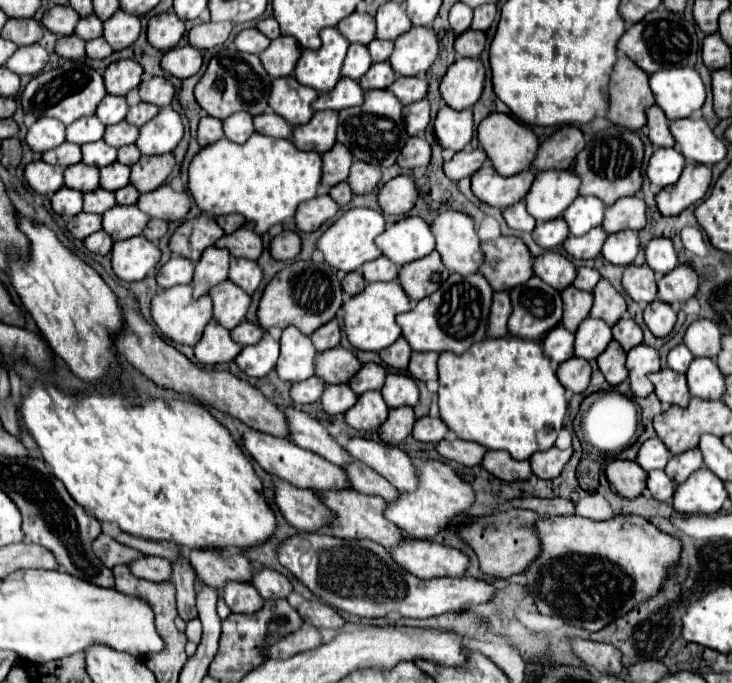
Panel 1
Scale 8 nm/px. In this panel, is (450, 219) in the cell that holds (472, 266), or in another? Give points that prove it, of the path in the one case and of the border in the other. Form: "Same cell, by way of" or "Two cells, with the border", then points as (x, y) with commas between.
Same cell, by way of (448, 233)

